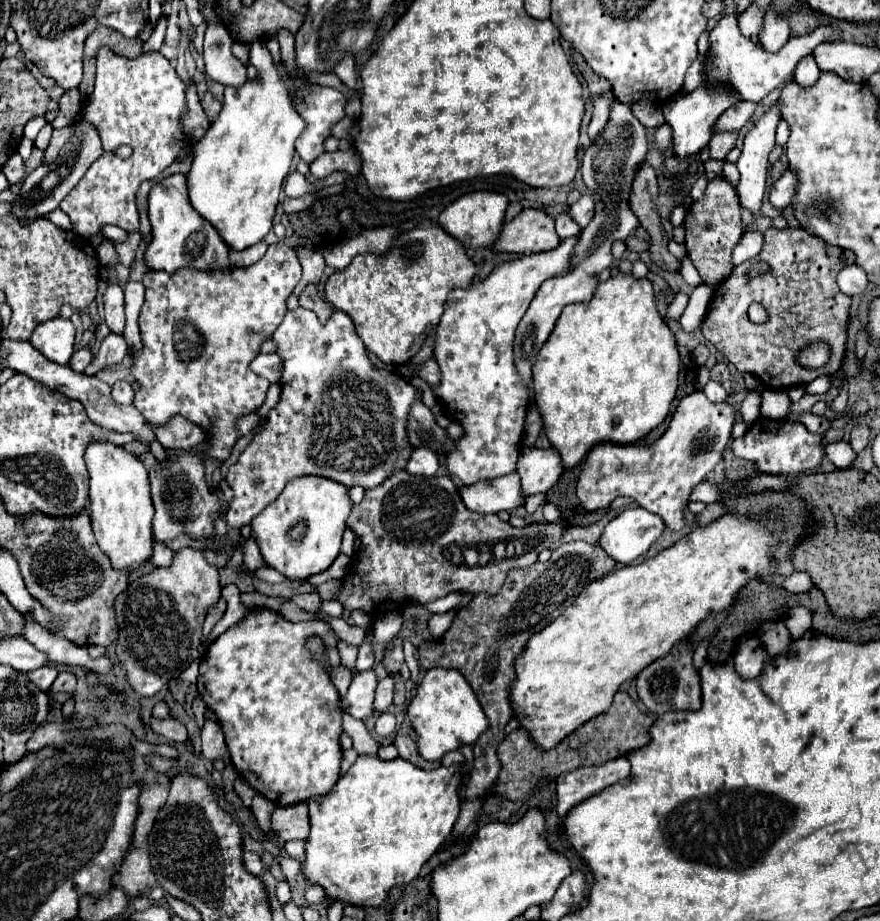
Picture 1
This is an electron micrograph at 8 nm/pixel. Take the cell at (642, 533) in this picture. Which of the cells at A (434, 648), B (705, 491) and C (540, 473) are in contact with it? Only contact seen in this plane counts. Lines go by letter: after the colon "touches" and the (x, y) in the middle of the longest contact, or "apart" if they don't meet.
A: touches (608, 554)
B: apart
C: apart

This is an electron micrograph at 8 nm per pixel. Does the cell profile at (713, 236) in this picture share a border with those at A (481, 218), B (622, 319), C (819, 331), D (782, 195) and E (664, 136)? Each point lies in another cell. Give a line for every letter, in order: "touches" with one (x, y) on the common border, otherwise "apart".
A: apart
B: apart
C: touches (725, 279)
D: apart
E: apart

